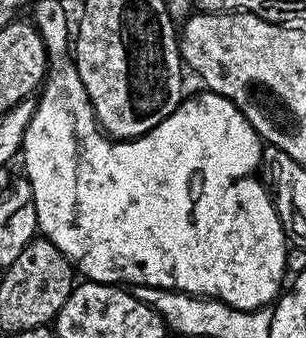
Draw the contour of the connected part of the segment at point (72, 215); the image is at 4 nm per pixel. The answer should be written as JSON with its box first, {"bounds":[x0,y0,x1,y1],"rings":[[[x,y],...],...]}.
{"bounds":[21,58,289,311],"rings":[[[74,58],[59,59],[59,63],[55,63],[55,67],[59,67],[59,75],[55,75],[55,83],[51,83],[51,87],[41,88],[35,112],[23,134],[21,148],[21,160],[23,159],[23,167],[27,170],[24,171],[25,178],[31,182],[33,189],[35,212],[42,238],[53,241],[53,245],[57,245],[57,249],[61,249],[61,253],[65,253],[65,257],[71,260],[77,268],[78,274],[84,280],[93,283],[164,287],[167,291],[184,291],[186,295],[201,295],[204,299],[219,299],[225,305],[242,311],[256,311],[259,307],[268,306],[280,294],[281,288],[284,286],[283,274],[287,271],[289,244],[287,236],[283,233],[279,215],[275,212],[274,202],[267,197],[259,199],[265,195],[264,188],[262,191],[259,187],[243,187],[242,175],[251,175],[255,171],[255,166],[260,166],[261,151],[258,146],[251,147],[251,143],[258,144],[260,142],[260,137],[249,125],[246,114],[241,110],[239,104],[207,89],[204,90],[204,95],[195,95],[192,99],[191,96],[184,98],[176,111],[169,113],[169,117],[165,117],[165,121],[158,123],[146,135],[126,141],[112,141],[110,138],[104,137],[104,128],[101,123],[99,127],[98,121],[95,120],[95,111],[91,108],[92,92],[77,73]]]}

